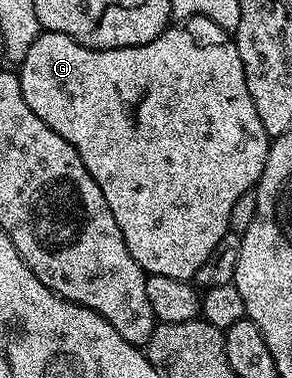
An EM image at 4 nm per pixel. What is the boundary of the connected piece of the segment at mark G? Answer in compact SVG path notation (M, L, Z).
M188 17L176 25L179 25L176 29L164 29L157 39L149 43L124 49L90 49L64 33L43 31L33 47L25 51L25 59L18 62L17 72L21 95L25 95L29 111L33 111L33 115L37 115L45 127L53 127L61 139L75 148L77 155L81 155L81 163L85 163L89 175L93 175L97 187L101 187L101 195L105 195L105 203L109 203L109 211L113 211L113 219L117 219L117 227L121 227L129 255L133 255L135 262L148 275L169 275L169 279L191 281L197 267L205 263L209 251L213 251L213 247L217 247L217 243L221 243L221 239L231 229L233 203L237 203L241 195L252 192L258 185L259 176L265 171L265 159L271 150L271 141L265 127L261 127L261 115L257 115L257 107L253 107L253 99L245 83L245 67L241 63L239 46L235 44L232 34L208 17Z

